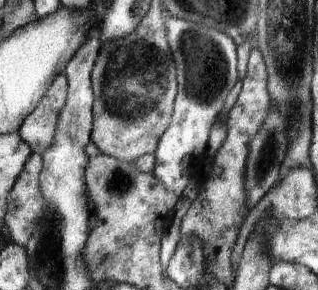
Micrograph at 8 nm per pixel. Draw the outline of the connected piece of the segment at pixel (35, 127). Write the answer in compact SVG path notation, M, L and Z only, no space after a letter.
M63 73L19 131L22 139L32 145L34 154L44 155L57 142L58 124L61 121L62 111L69 102L69 93L70 81Z

